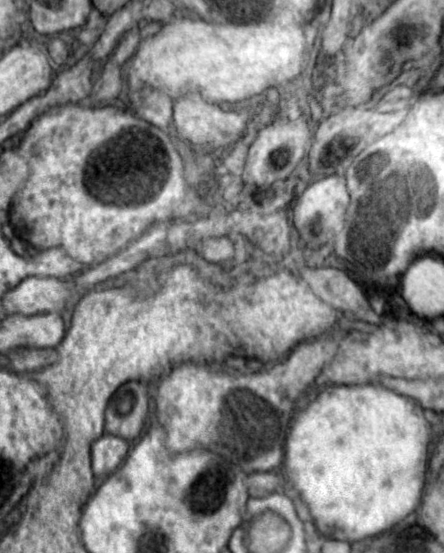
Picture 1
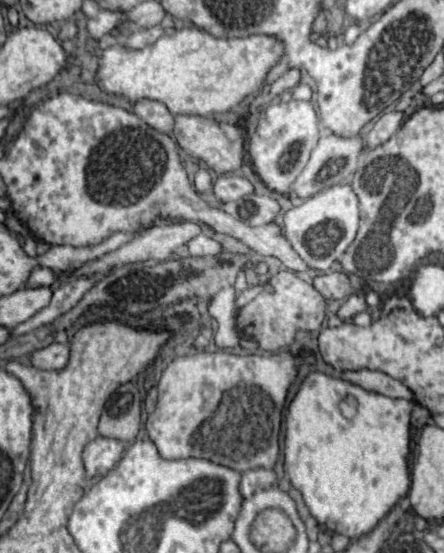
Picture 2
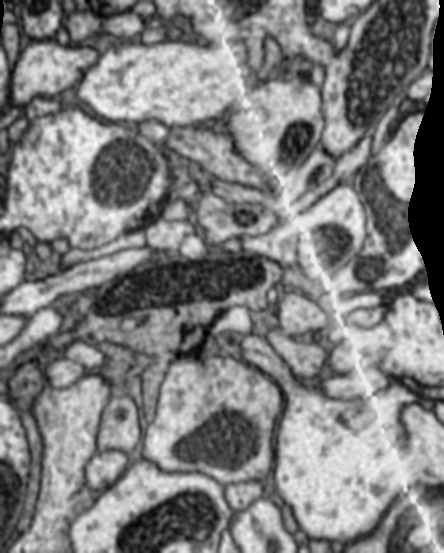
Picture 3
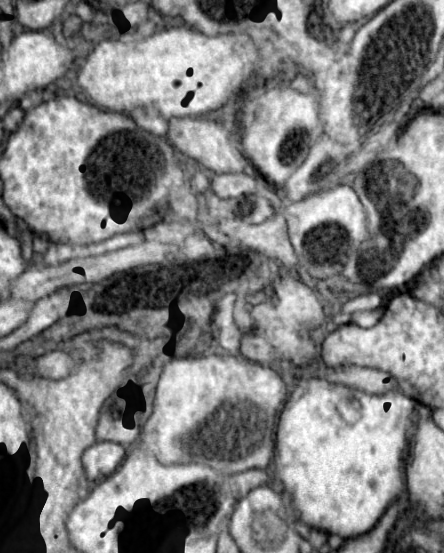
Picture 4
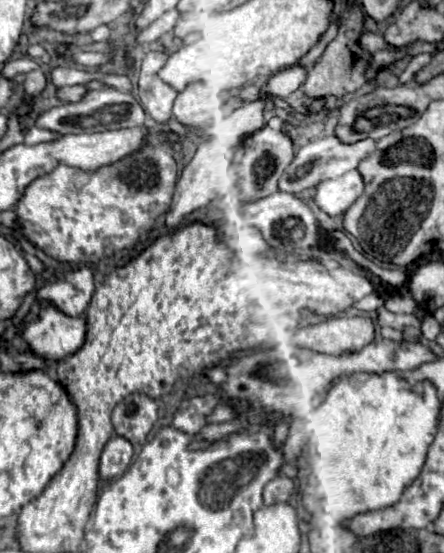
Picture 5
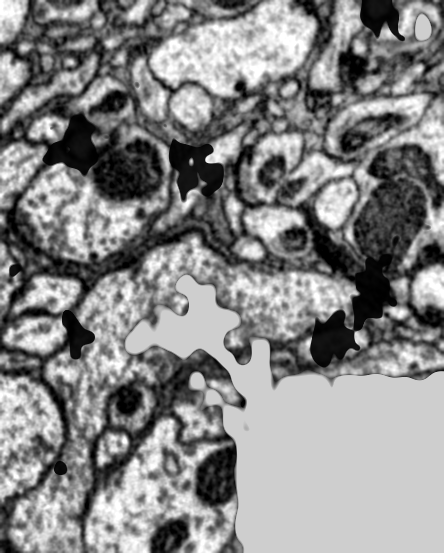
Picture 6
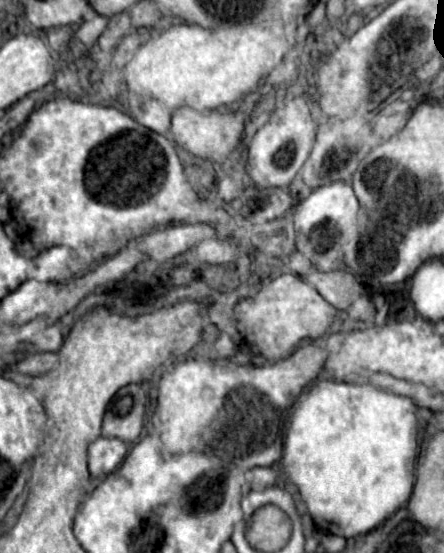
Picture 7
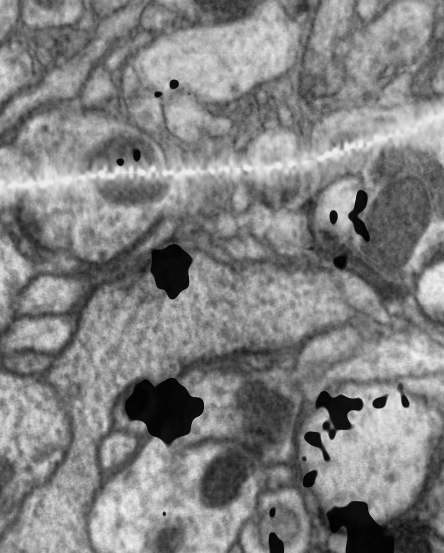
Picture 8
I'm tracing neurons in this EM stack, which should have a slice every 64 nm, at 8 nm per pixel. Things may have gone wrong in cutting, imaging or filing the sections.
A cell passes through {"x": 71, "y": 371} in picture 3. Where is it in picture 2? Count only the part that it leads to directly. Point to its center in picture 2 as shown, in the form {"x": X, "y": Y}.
{"x": 54, "y": 356}

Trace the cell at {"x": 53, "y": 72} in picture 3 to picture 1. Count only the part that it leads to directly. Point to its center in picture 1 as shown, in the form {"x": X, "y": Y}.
{"x": 22, "y": 74}

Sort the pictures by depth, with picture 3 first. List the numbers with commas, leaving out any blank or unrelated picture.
3, 4, 2, 7, 1, 8, 6, 5

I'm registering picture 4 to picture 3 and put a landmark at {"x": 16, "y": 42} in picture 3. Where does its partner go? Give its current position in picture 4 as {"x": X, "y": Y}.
{"x": 9, "y": 32}

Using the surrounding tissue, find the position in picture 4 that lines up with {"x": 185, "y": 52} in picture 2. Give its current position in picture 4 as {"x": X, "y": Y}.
{"x": 175, "y": 50}

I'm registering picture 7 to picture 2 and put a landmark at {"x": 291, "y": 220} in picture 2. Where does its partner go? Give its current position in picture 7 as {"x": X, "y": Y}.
{"x": 292, "y": 217}

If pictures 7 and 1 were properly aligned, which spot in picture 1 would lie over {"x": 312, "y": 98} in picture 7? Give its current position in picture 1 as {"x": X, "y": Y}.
{"x": 315, "y": 100}

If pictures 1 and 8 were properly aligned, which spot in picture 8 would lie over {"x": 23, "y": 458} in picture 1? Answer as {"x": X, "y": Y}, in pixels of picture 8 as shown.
{"x": 27, "y": 458}

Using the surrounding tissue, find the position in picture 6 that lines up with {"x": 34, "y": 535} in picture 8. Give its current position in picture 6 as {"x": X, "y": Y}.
{"x": 26, "y": 536}

